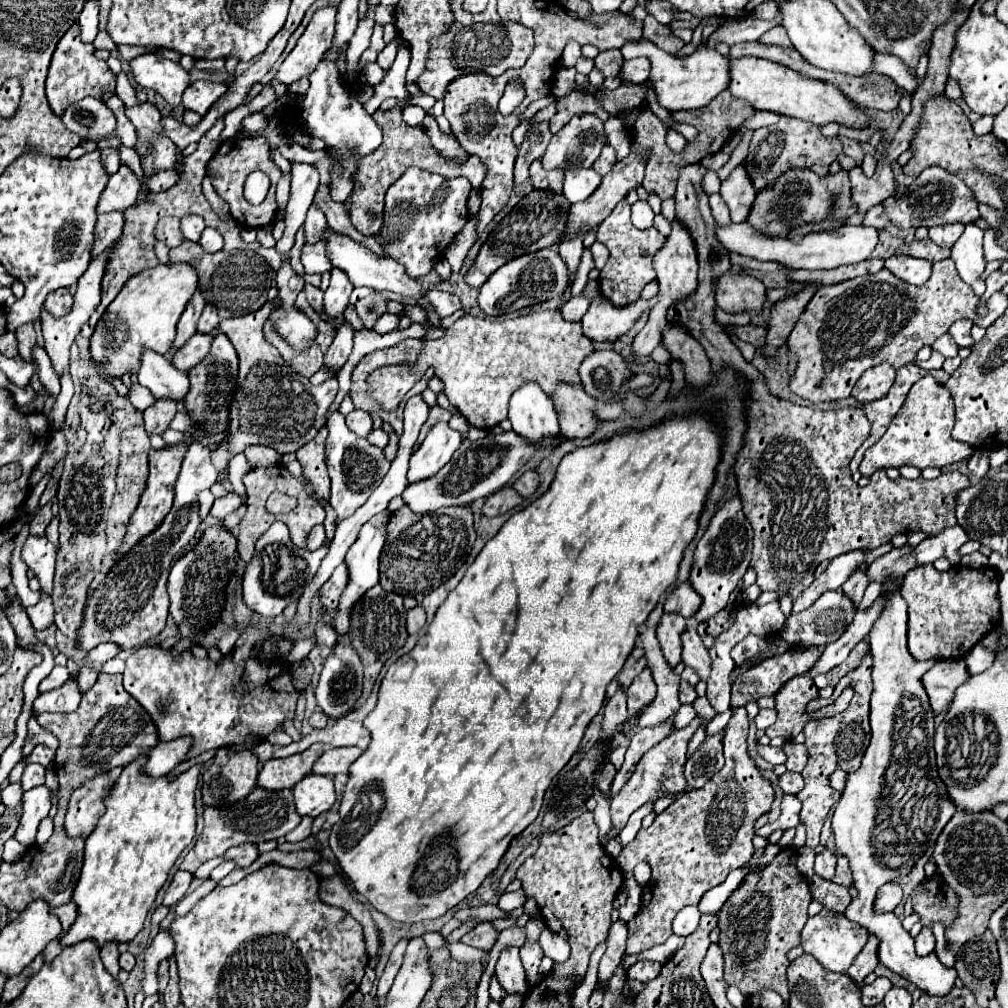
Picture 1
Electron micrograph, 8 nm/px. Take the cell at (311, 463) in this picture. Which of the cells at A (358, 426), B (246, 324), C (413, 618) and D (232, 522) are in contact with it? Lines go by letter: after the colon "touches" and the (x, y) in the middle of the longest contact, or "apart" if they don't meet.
A: apart
B: touches (310, 440)
C: apart
D: apart

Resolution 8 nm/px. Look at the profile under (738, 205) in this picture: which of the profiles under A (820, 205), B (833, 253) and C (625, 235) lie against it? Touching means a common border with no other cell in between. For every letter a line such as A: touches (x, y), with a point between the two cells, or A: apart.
A: touches (750, 206)
B: touches (738, 222)
C: apart

